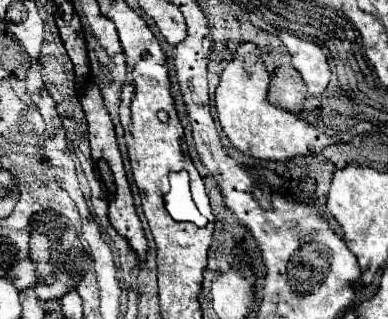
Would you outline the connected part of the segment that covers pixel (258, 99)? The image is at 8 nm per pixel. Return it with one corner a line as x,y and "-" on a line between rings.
242,42
232,62
228,62
226,70
222,72
222,80
214,92
220,126
224,134
230,134
230,142
238,152
264,162
286,162
296,156
320,154
326,146
340,142
318,132
314,126
300,120
298,116
286,110
272,108
266,102
268,82
270,74
262,64
260,50
252,42

